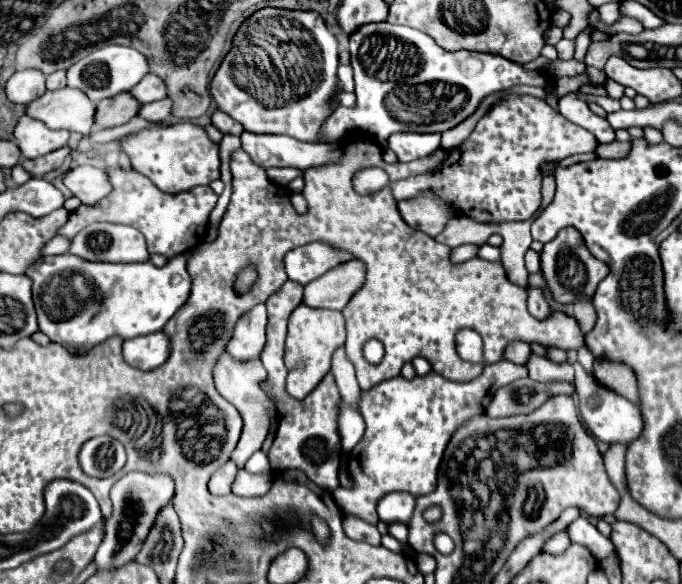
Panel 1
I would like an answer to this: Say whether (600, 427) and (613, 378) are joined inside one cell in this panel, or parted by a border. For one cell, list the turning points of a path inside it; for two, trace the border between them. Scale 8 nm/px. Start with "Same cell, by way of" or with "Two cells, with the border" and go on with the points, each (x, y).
Two cells, with the border (594, 373), (594, 376), (604, 386), (618, 391), (618, 394), (621, 394), (632, 402), (634, 406), (641, 409)

